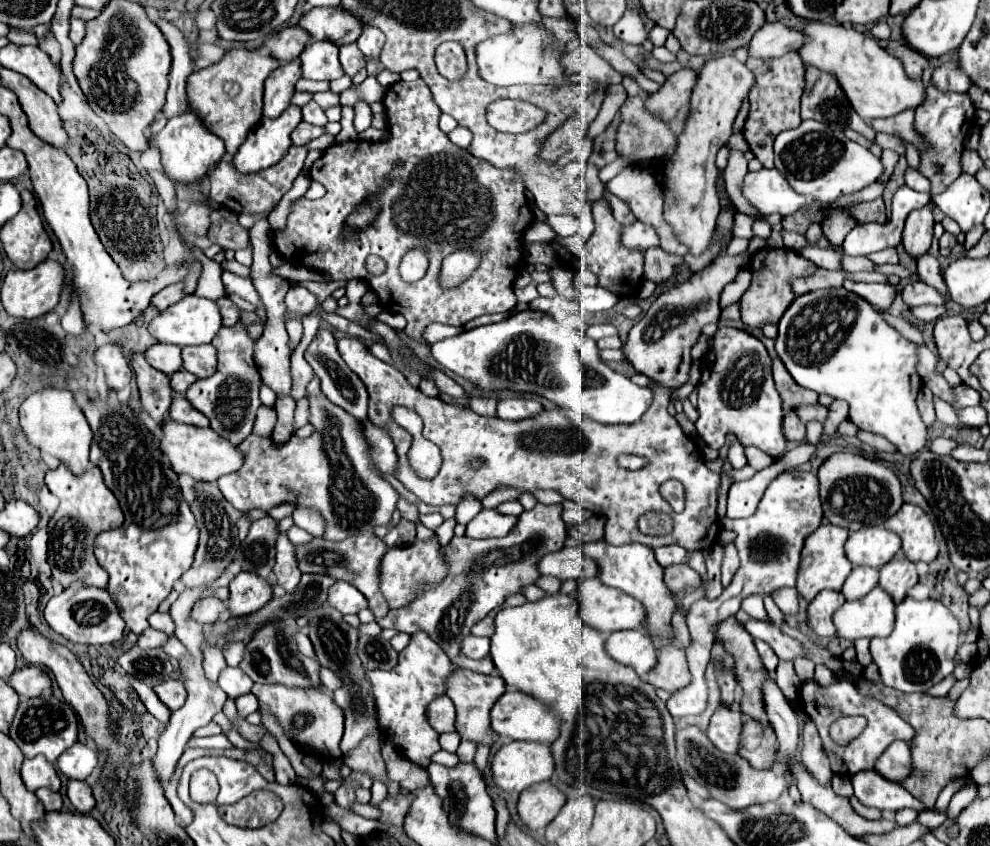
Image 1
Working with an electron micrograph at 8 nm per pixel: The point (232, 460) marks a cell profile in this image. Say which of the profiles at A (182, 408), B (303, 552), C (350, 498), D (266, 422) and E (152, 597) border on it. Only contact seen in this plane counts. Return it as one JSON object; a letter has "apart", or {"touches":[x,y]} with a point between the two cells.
{"A":{"touches":[186,423]},"B":"apart","C":{"touches":[239,467]},"D":"apart","E":{"touches":[165,457]}}

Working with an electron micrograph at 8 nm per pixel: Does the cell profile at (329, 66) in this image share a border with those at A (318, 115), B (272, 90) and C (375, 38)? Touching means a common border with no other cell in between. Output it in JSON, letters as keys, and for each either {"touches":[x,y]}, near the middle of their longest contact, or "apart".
{"A":"apart","B":{"touches":[300,68]},"C":"apart"}

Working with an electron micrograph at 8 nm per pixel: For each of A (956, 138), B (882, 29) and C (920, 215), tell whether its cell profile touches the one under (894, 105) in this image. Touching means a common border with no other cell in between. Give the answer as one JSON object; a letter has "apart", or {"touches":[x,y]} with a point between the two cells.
{"A":{"touches":[923,100]},"B":{"touches":[874,37]},"C":"apart"}

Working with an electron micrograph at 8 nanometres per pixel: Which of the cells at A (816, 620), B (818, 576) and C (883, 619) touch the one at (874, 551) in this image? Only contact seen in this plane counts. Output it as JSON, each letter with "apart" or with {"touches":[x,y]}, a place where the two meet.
{"A":"apart","B":{"touches":[845,551]},"C":"apart"}

